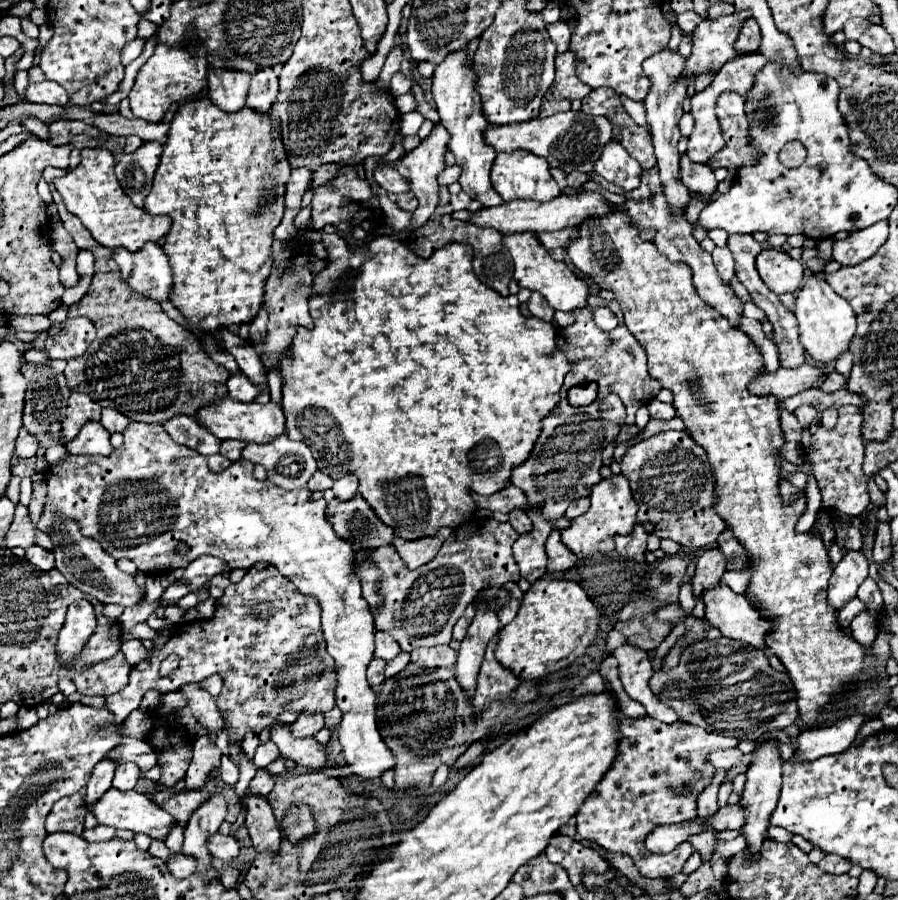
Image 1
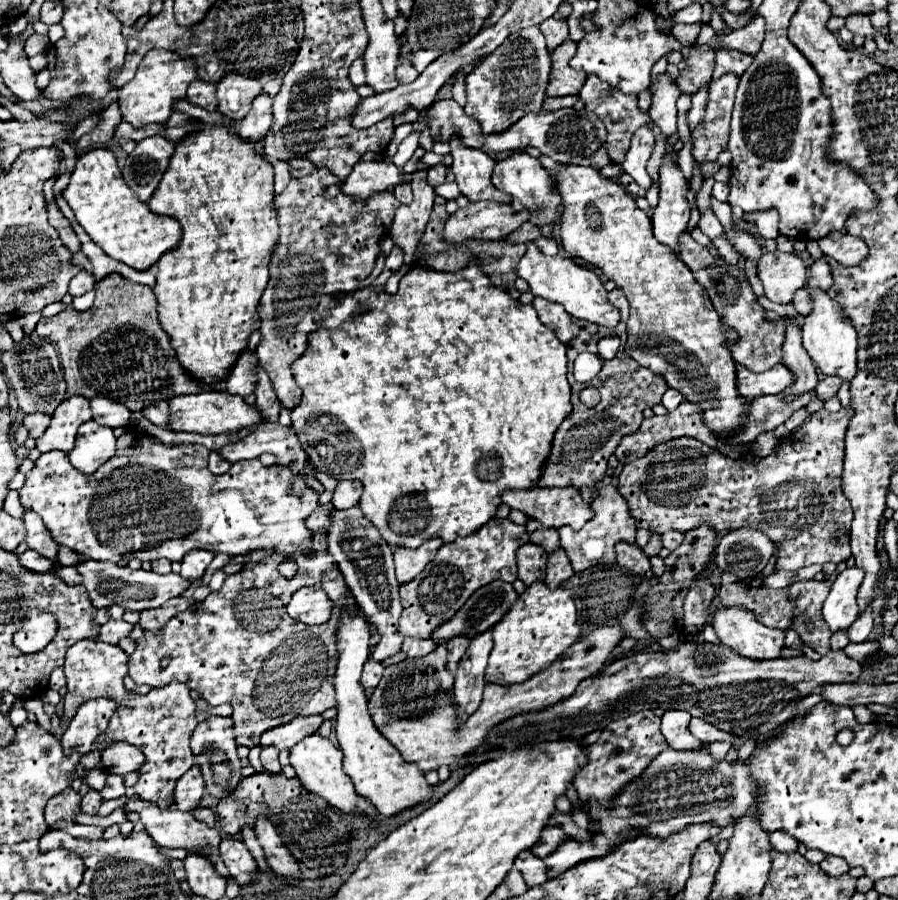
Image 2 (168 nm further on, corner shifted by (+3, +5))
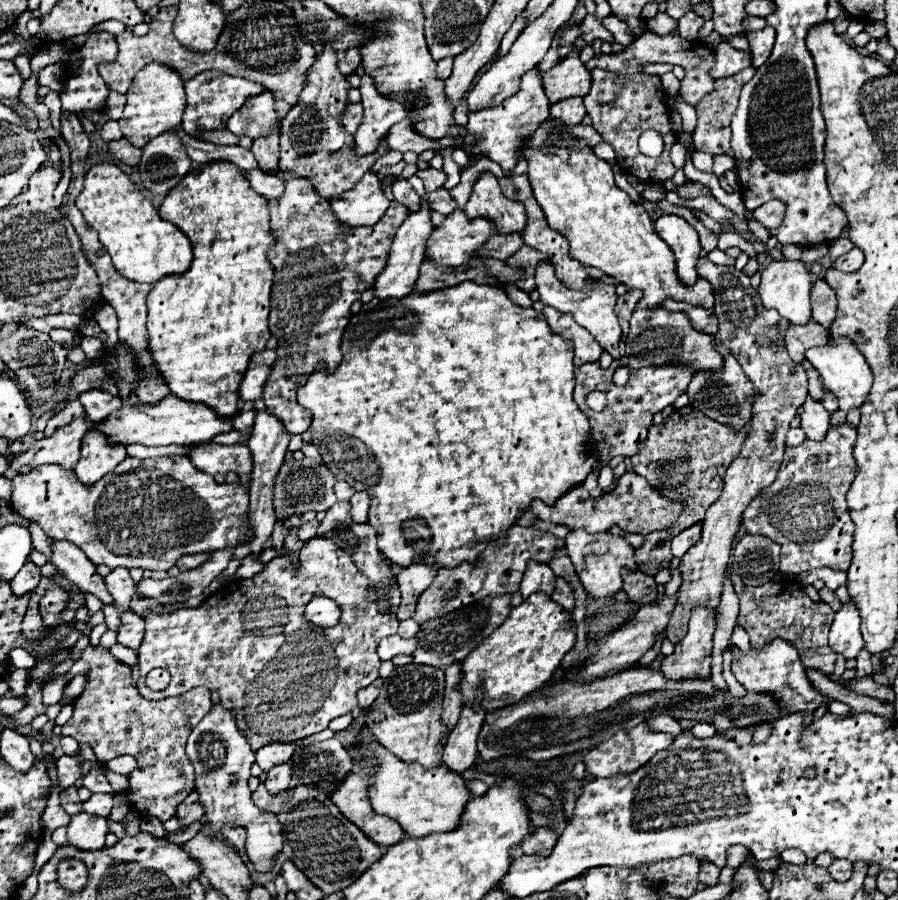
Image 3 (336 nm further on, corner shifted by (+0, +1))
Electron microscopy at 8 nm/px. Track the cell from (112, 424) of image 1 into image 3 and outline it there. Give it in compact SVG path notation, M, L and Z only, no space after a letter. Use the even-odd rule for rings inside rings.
M90 389L90 391L84 391L80 393L80 403L84 405L86 409L86 415L92 423L98 423L98 421L104 421L110 413L114 413L116 409L120 409L122 401L120 397L114 397L110 393L104 393L100 389Z

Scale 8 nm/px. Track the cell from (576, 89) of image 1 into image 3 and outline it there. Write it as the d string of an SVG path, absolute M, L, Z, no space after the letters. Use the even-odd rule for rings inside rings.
M572 51L556 67L542 73L542 85L550 105L576 95L584 97L590 89L590 71L580 61L578 51Z

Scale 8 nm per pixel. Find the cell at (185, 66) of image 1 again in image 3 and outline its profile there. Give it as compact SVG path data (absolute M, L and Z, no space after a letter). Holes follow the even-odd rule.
M158 63L146 65L136 75L126 97L128 97L128 103L120 119L120 129L122 129L122 135L134 147L144 147L156 135L180 125L180 119L186 107L186 93L184 93L184 81L174 69L168 69L166 65L158 65Z

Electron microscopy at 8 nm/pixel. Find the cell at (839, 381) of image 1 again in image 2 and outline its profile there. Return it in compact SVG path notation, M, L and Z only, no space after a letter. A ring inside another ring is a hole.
M825 377L825 379L821 379L819 385L815 387L815 393L819 395L821 401L827 401L827 399L835 397L835 393L837 393L839 387L841 387L841 383L843 383L843 381L841 381L839 377Z

